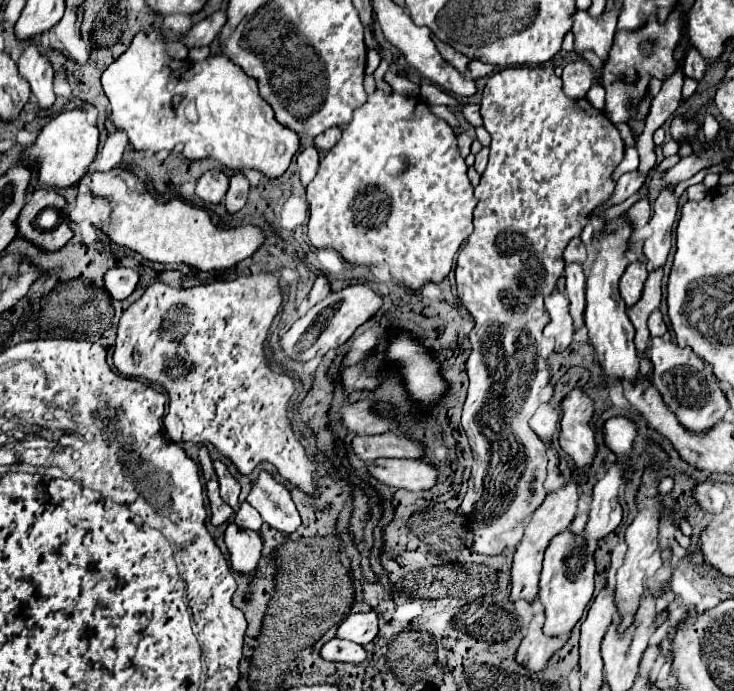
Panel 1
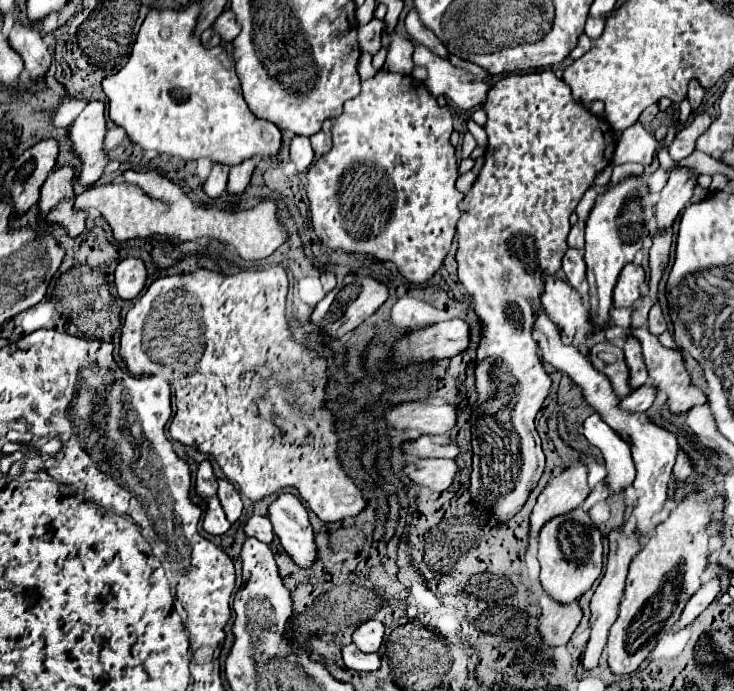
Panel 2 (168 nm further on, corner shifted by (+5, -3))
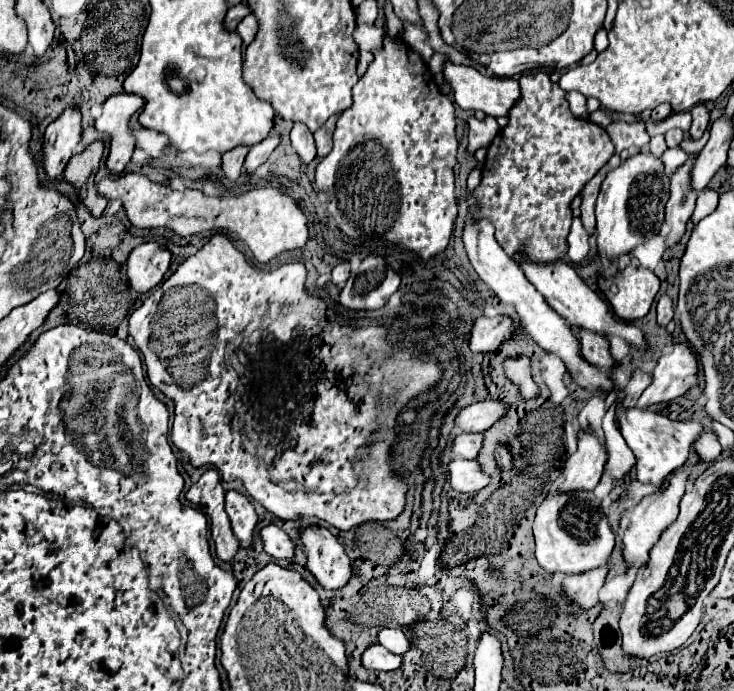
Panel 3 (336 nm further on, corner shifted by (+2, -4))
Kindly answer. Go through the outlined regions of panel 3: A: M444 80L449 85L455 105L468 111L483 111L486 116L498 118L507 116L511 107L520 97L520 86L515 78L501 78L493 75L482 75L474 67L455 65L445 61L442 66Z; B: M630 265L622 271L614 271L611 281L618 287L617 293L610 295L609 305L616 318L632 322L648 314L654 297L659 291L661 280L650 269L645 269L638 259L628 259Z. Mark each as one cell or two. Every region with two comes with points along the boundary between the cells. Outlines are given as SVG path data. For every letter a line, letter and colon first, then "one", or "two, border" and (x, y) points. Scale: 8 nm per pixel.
A: one
B: one

